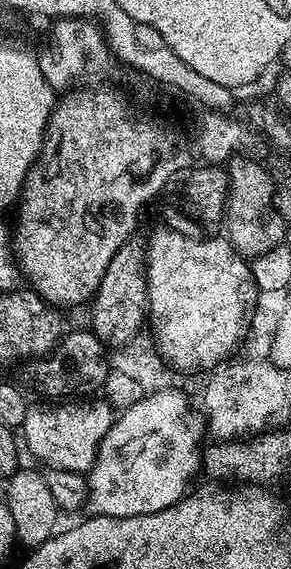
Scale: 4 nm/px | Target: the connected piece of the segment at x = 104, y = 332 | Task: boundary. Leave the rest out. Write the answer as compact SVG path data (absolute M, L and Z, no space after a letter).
M134 235L110 259L110 267L106 267L106 275L102 275L102 283L96 296L90 303L92 308L91 332L106 347L119 347L130 343L145 328L148 315L148 246L145 238Z

